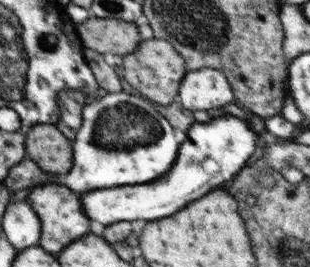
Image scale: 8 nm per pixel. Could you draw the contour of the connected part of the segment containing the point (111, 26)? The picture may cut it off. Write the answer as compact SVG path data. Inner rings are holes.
M89 17L88 21L76 25L76 32L82 40L83 47L98 53L124 53L136 51L140 39L138 27L120 19L100 19Z

